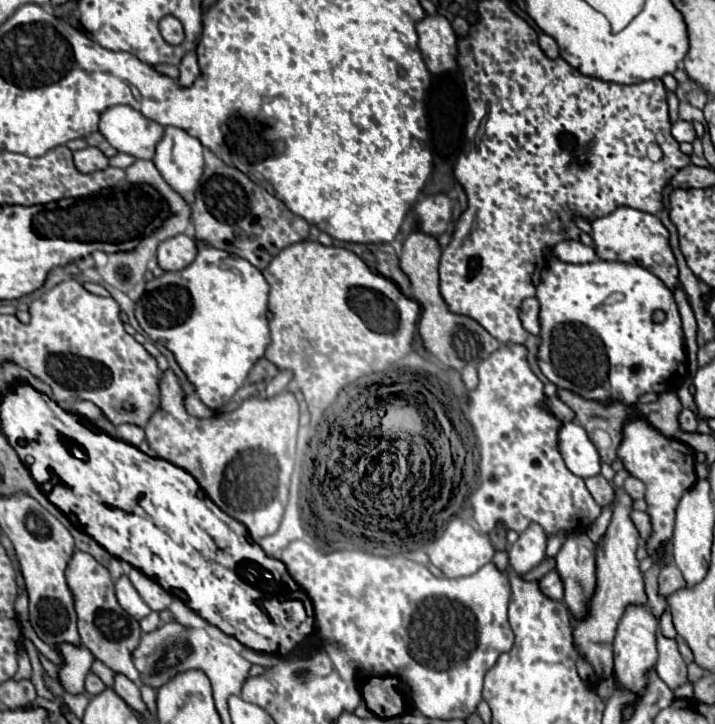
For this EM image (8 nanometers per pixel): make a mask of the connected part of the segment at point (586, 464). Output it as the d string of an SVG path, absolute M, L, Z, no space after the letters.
M574 421L562 423L558 431L558 449L566 467L574 475L584 479L584 477L592 477L600 473L598 451L578 423Z

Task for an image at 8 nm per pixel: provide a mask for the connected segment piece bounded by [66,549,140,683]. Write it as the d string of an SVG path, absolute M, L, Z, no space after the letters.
M74 551L66 567L66 581L74 597L74 609L78 615L78 633L82 645L86 645L94 659L102 661L116 673L124 673L130 681L138 681L140 673L134 669L132 651L140 641L140 625L134 621L116 601L114 581L104 565L100 565L90 553Z

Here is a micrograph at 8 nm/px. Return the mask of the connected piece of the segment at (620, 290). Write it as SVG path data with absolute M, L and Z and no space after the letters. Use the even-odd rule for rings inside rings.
M552 259L536 287L536 299L540 301L540 345L536 361L544 377L558 389L568 389L604 405L622 403L634 407L644 393L656 391L658 383L672 383L684 373L678 369L686 369L682 323L672 291L640 265L600 259L586 265L572 265ZM658 309L666 311L664 323L654 323L652 319Z

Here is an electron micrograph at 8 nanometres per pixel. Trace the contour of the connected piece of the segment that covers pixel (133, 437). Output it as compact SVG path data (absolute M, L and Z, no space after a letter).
M118 425L116 427L116 439L138 447L144 441L144 431L136 425Z

